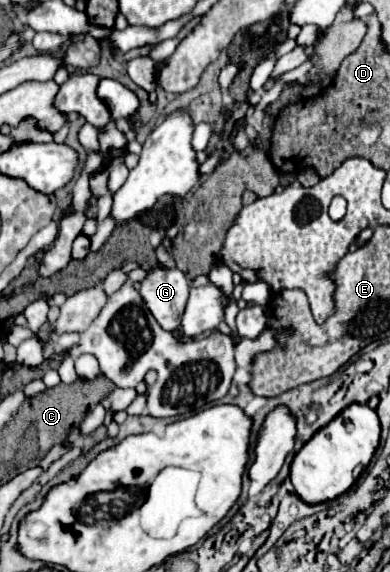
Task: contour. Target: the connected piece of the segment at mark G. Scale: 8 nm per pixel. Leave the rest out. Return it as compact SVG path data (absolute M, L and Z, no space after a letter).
M155 268L141 282L139 294L153 312L159 326L167 332L177 332L187 304L189 282L181 270Z

